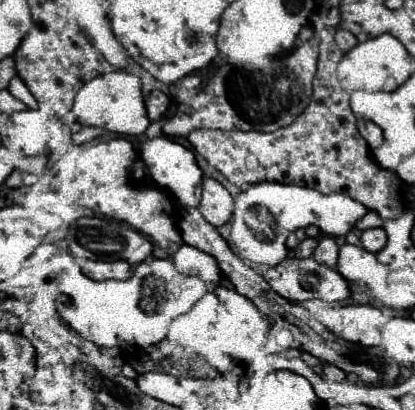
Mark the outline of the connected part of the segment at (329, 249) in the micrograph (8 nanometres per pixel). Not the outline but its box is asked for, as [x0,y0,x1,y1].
[313,236,337,266]

